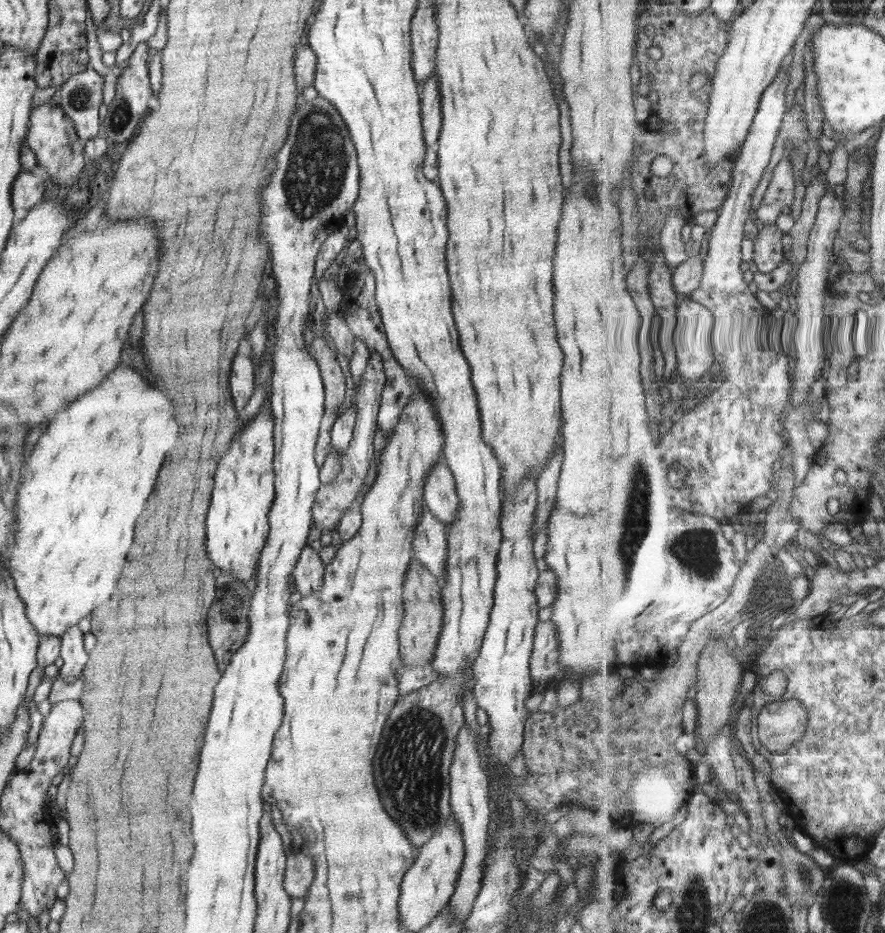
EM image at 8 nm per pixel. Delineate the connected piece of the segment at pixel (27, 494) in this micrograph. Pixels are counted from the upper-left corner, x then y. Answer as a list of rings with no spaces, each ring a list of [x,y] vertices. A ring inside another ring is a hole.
[[[118,364],[116,370],[108,374],[106,380],[102,380],[96,388],[91,388],[57,412],[57,416],[48,422],[46,432],[40,436],[38,443],[34,446],[35,450],[32,450],[32,454],[25,460],[15,506],[15,516],[18,515],[19,520],[15,520],[15,532],[13,532],[15,538],[9,544],[8,570],[10,570],[15,582],[16,591],[26,605],[28,620],[35,626],[38,636],[54,635],[60,637],[67,631],[67,628],[70,628],[70,625],[77,625],[84,616],[94,612],[102,602],[106,602],[112,596],[112,588],[122,572],[122,566],[126,562],[124,558],[132,546],[134,524],[140,518],[144,504],[148,502],[148,496],[154,489],[154,483],[157,482],[165,458],[177,445],[179,431],[174,407],[169,396],[156,390],[134,366]]]

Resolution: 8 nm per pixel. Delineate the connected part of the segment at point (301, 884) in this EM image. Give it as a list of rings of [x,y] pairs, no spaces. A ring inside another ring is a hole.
[[[300,853],[288,856],[283,887],[290,898],[302,898],[304,893],[311,887],[314,877],[314,860],[310,856],[304,856]]]

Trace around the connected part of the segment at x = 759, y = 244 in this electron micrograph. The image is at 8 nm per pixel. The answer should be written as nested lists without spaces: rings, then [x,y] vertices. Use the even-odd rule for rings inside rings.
[[[775,224],[764,225],[755,242],[756,263],[758,268],[764,272],[774,272],[784,263],[784,239],[788,234]]]

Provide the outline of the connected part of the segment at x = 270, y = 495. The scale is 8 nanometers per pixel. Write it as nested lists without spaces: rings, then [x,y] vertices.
[[[271,407],[260,408],[258,414],[244,429],[239,429],[230,441],[228,451],[224,453],[214,475],[215,483],[211,490],[211,501],[205,518],[206,550],[214,566],[221,572],[231,572],[236,581],[250,581],[269,535],[269,510],[275,497],[275,470],[273,415]]]

